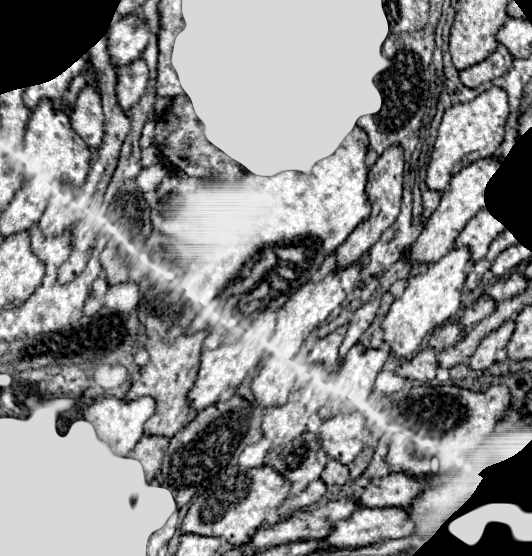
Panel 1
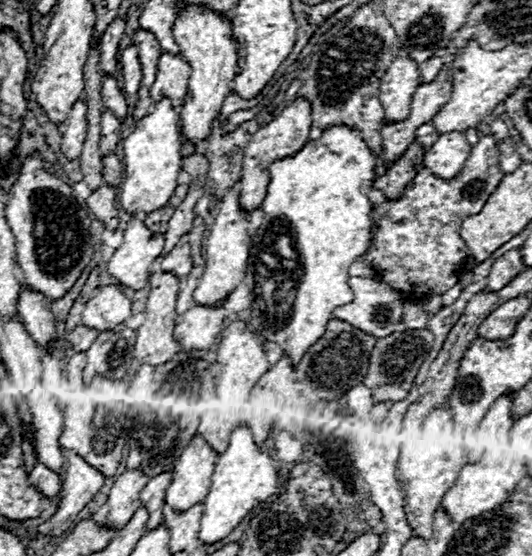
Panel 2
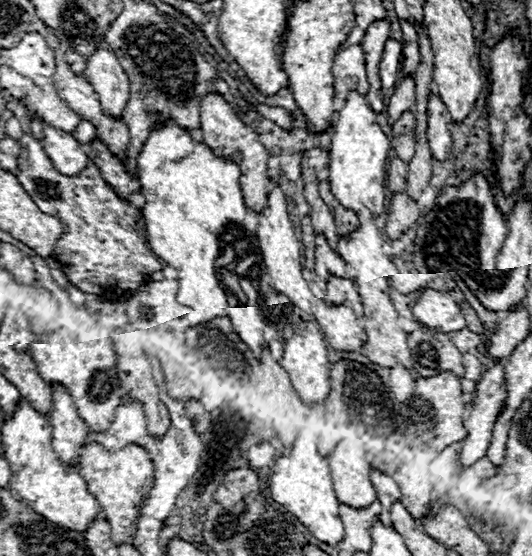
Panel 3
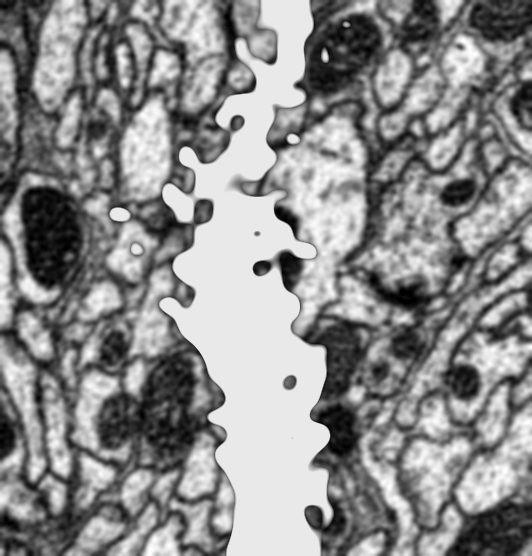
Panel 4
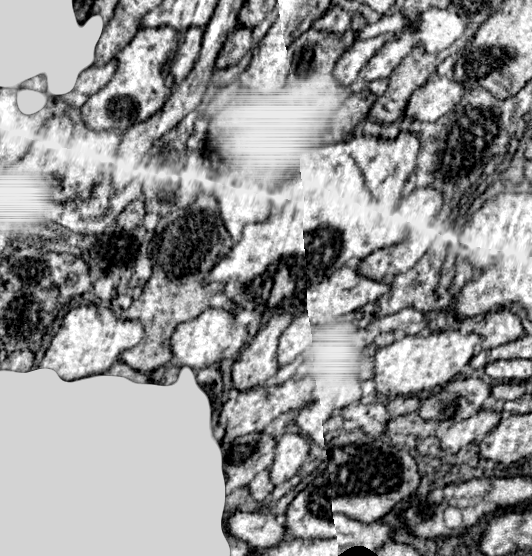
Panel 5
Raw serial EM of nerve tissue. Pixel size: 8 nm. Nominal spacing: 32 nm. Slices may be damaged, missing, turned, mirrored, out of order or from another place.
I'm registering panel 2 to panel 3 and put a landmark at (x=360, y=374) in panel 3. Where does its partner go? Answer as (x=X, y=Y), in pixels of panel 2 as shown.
(x=183, y=370)

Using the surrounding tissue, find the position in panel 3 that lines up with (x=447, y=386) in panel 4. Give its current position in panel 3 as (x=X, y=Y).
(x=118, y=386)

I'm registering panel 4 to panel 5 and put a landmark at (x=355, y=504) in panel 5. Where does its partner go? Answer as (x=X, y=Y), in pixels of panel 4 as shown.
(x=19, y=241)

